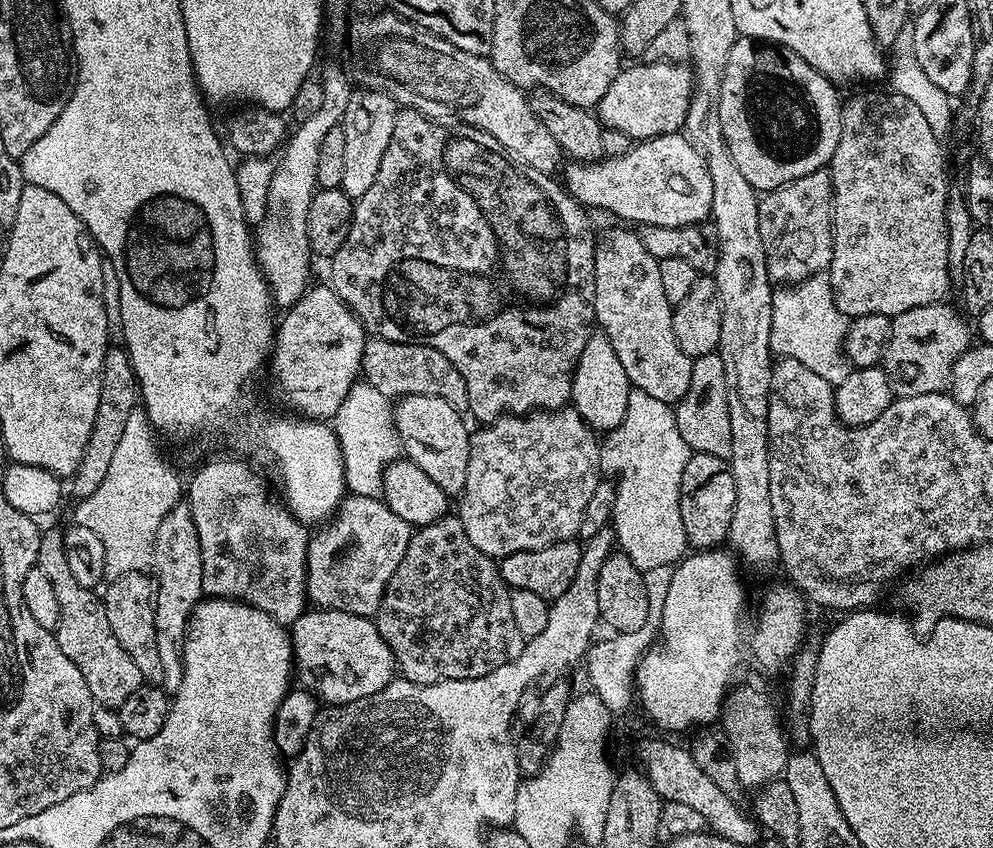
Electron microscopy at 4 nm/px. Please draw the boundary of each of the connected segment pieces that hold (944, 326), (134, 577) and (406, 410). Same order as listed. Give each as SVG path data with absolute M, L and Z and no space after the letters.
M937 302L918 306L914 310L906 310L902 314L891 317L888 341L885 342L882 357L882 367L884 373L892 379L892 391L897 397L944 392L947 389L948 380L952 377L954 362L969 348L967 322L950 305L944 303Z
M147 571L131 572L115 577L109 584L112 585L102 592L102 599L106 618L110 618L110 630L114 630L114 638L118 638L118 642L122 642L122 650L134 658L134 666L138 666L147 683L163 685L162 661L154 634L156 590L153 577Z
M430 394L402 396L392 408L392 420L400 436L400 448L442 490L458 494L466 482L466 466L470 462L470 428L464 425L462 412L446 400Z

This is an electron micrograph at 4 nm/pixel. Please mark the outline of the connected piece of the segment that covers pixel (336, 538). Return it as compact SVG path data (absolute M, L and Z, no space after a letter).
M393 516L386 518L340 518L336 534L326 534L322 544L309 543L305 547L305 593L315 607L322 610L350 613L366 618L375 617L380 609L382 594L402 562L414 531L412 524Z

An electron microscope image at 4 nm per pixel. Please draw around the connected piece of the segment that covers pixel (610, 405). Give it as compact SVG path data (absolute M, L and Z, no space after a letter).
M593 334L582 349L580 361L572 374L570 400L576 411L593 429L611 430L619 426L626 414L629 391L626 370L622 370L622 362L618 362L618 354L614 354L614 346L610 346L610 342L603 334Z

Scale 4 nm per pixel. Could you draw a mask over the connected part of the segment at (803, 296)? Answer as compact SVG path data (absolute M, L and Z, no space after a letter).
M827 275L812 276L800 284L784 286L773 295L771 347L781 357L789 356L802 366L810 366L814 374L822 374L834 386L848 377L850 364L842 351L849 321L838 310L832 298Z

